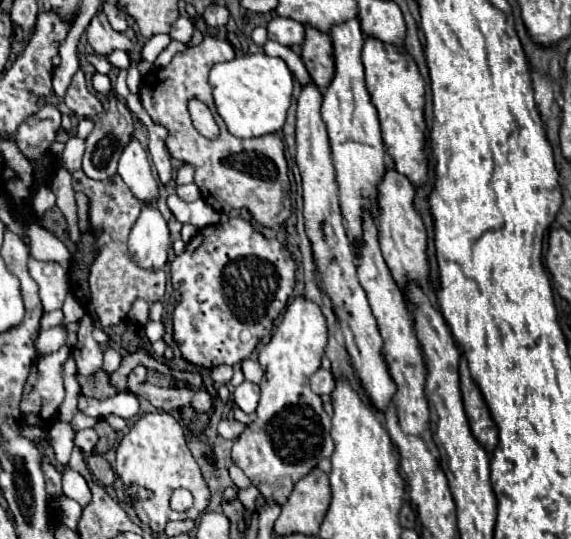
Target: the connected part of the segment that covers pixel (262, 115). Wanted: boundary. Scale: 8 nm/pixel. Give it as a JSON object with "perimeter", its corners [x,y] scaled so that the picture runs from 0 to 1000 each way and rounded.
{"perimeter":[[[464,98],[413,104],[408,113],[384,117],[370,128],[366,158],[373,165],[380,210],[412,254],[457,254],[485,247],[496,236],[510,195],[513,143],[492,106],[471,106]]]}

